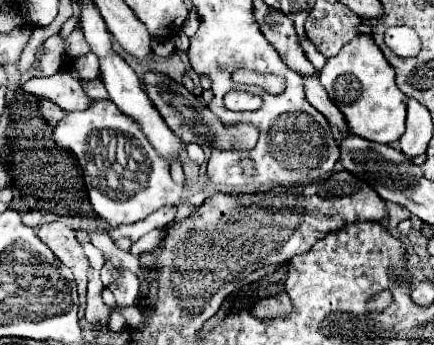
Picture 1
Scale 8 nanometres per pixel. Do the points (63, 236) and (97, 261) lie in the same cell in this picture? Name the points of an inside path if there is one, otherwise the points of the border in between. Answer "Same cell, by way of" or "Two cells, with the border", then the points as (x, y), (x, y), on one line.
Two cells, with the border (76, 231), (75, 238), (78, 238), (78, 241), (82, 244), (83, 254), (86, 254), (86, 257), (88, 257), (89, 262), (91, 263), (91, 267)

